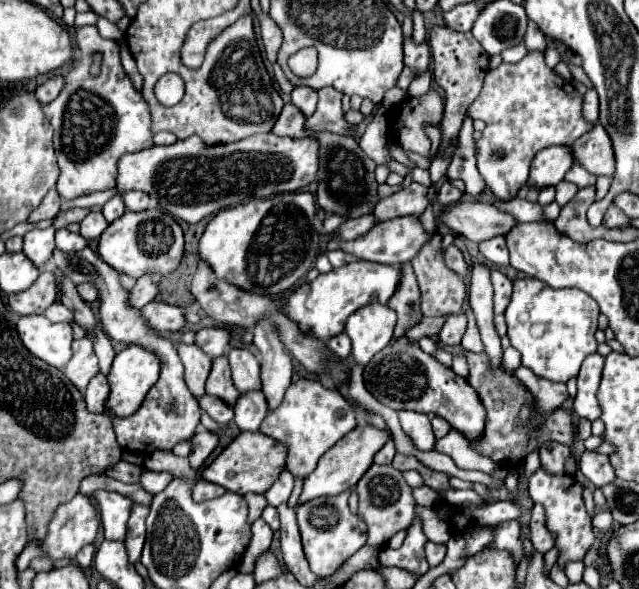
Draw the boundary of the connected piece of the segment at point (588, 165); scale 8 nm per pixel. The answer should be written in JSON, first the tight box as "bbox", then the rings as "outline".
{"bbox":[572,124,616,176],"outline":[[[596,124],[590,132],[580,136],[576,144],[572,144],[572,154],[576,162],[580,162],[588,172],[596,176],[612,176],[616,170],[616,158],[612,156],[612,142],[600,124]]]}

